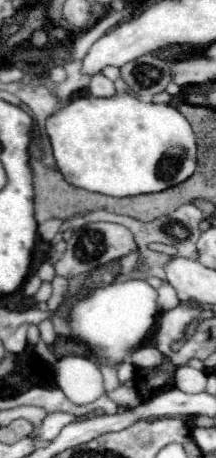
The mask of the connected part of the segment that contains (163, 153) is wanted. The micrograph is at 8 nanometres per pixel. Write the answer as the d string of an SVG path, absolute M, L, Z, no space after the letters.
M121 93L109 99L77 97L57 113L47 117L45 131L51 141L55 165L65 177L65 181L73 187L111 197L131 197L163 191L185 181L197 167L195 135L187 119L171 105L143 103L129 93Z

